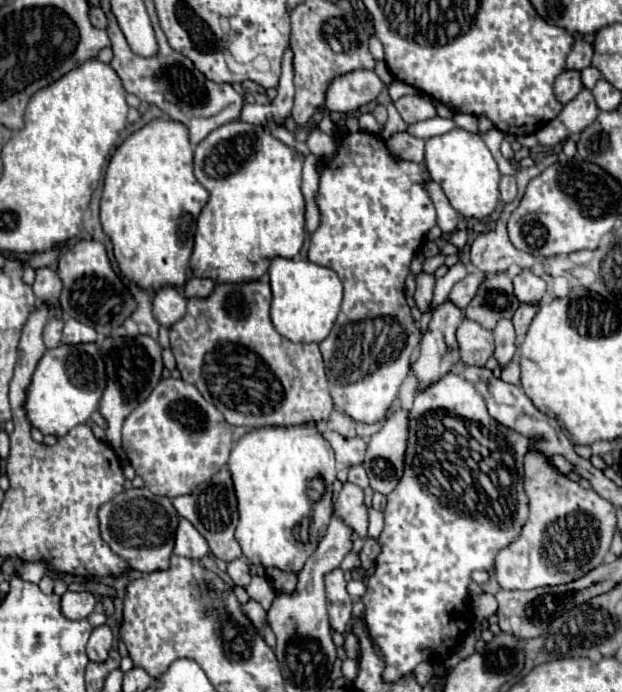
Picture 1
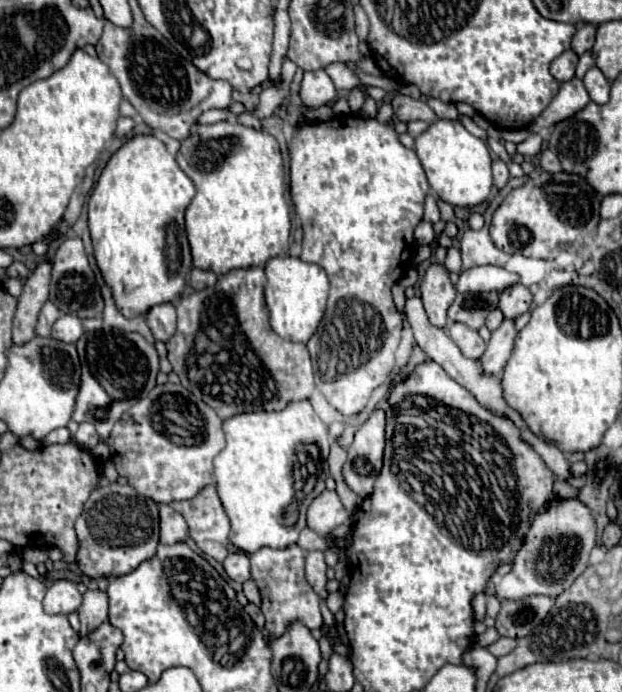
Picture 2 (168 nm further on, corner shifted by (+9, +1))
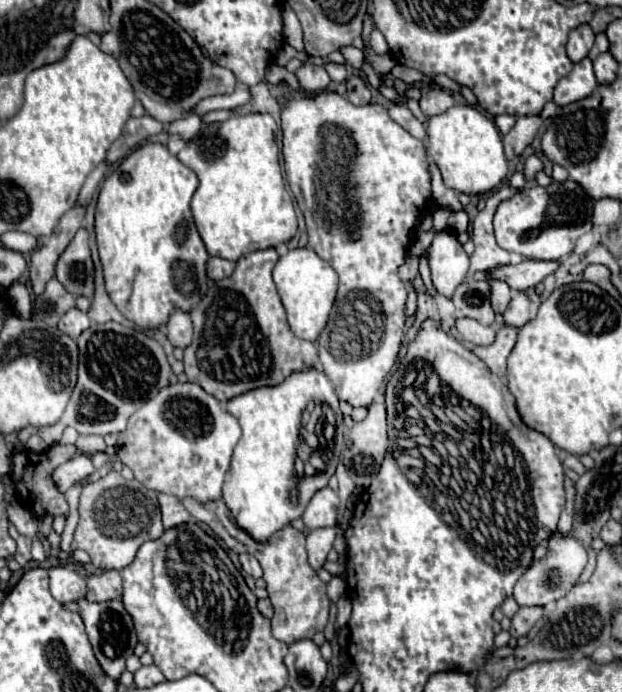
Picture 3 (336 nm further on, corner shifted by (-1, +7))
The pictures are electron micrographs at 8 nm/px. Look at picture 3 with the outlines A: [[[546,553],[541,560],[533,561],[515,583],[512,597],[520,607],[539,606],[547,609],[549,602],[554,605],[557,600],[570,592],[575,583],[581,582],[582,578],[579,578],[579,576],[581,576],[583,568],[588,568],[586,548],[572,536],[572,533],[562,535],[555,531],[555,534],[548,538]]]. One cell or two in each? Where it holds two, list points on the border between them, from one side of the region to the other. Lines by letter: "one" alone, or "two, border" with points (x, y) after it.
A: one

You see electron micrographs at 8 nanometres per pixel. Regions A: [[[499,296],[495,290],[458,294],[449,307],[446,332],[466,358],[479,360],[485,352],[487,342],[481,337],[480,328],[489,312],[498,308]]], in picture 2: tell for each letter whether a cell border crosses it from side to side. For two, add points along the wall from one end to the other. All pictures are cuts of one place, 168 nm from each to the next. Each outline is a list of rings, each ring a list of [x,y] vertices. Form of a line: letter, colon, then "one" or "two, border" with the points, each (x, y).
A: two, border (449, 322), (452, 320), (461, 321), (479, 331)

